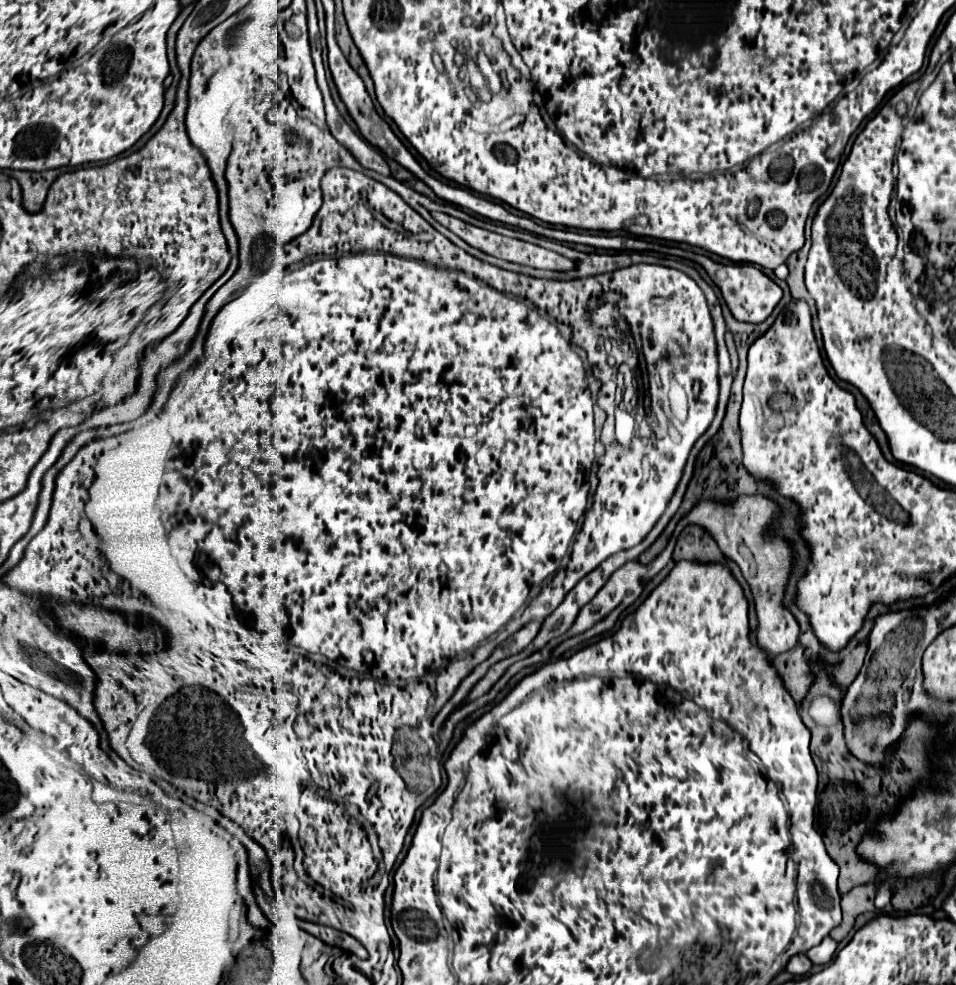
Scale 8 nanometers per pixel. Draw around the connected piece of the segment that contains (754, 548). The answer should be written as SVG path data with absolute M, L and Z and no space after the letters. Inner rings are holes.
M760 495L738 497L734 505L728 505L728 507L714 505L712 501L702 501L678 523L678 529L676 529L676 537L678 537L684 527L700 525L714 537L720 551L740 567L746 583L750 585L756 615L758 615L756 643L768 655L786 653L794 649L794 645L798 643L798 623L794 615L782 607L782 595L784 595L784 587L792 565L792 551L784 541L764 537L764 531L774 517L778 517L776 503Z

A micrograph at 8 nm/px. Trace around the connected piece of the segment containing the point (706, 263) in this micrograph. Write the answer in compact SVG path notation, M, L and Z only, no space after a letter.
M696 255L696 263L702 265L706 269L706 273L710 275L710 279L720 287L728 309L732 311L734 319L738 319L738 321L762 323L772 315L774 307L782 299L782 289L754 265L724 265L724 263L712 261L706 255Z

